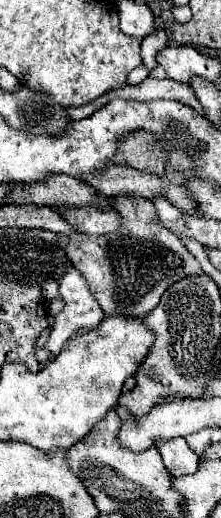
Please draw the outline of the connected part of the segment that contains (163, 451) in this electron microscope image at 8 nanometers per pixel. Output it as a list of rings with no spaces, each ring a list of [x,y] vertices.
[[[173,438],[173,440],[161,440],[157,442],[157,450],[163,458],[165,468],[171,472],[173,478],[195,474],[199,456],[189,448],[185,438]]]

